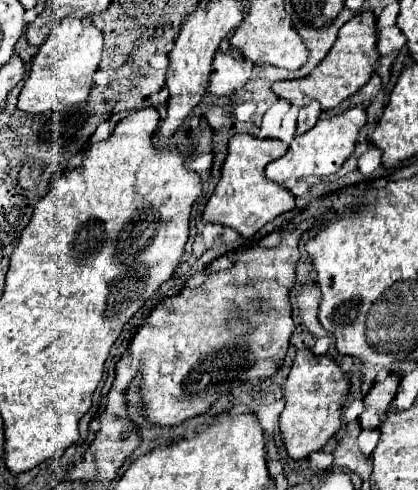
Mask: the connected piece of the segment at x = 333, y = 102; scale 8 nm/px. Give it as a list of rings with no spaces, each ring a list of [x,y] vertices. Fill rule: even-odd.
[[[359,12],[355,14],[339,32],[333,48],[321,60],[321,64],[305,78],[297,80],[281,80],[273,84],[273,92],[279,98],[285,98],[293,102],[295,106],[305,106],[311,100],[319,100],[323,110],[335,108],[339,102],[343,102],[347,96],[355,94],[375,72],[375,64],[379,60],[377,52],[377,22],[373,12]]]

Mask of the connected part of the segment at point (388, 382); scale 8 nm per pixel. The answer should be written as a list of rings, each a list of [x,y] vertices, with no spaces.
[[[391,372],[383,382],[375,382],[369,390],[369,394],[365,396],[365,412],[359,416],[361,428],[377,428],[381,424],[383,414],[389,410],[391,400],[397,394],[397,386],[399,386],[401,376]]]

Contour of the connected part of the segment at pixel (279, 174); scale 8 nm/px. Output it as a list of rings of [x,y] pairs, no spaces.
[[[353,106],[349,110],[345,110],[339,116],[331,116],[331,118],[321,118],[311,130],[295,136],[295,140],[291,142],[289,150],[285,156],[273,160],[267,164],[265,168],[265,176],[273,182],[287,182],[289,178],[307,178],[307,176],[329,176],[335,174],[343,162],[353,154],[355,150],[355,142],[357,142],[357,134],[359,130],[365,126],[367,122],[367,114],[363,106]]]

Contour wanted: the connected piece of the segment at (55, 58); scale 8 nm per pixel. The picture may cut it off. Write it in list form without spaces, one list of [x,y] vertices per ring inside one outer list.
[[[63,18],[39,46],[33,58],[29,78],[19,94],[17,108],[29,114],[41,114],[47,110],[65,110],[73,104],[85,102],[93,88],[93,74],[99,68],[103,50],[103,34],[93,26],[77,18]]]

